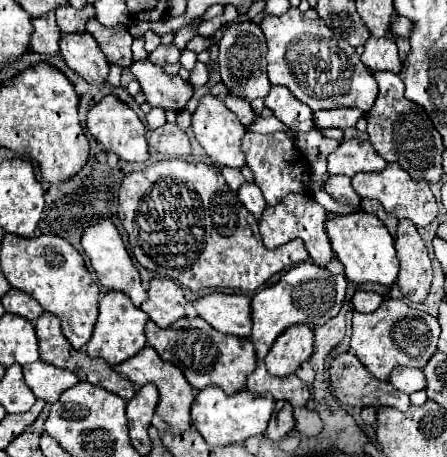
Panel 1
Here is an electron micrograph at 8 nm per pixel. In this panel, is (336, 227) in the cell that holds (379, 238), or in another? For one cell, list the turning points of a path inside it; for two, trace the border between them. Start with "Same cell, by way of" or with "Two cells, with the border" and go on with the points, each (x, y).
Same cell, by way of (343, 229)

